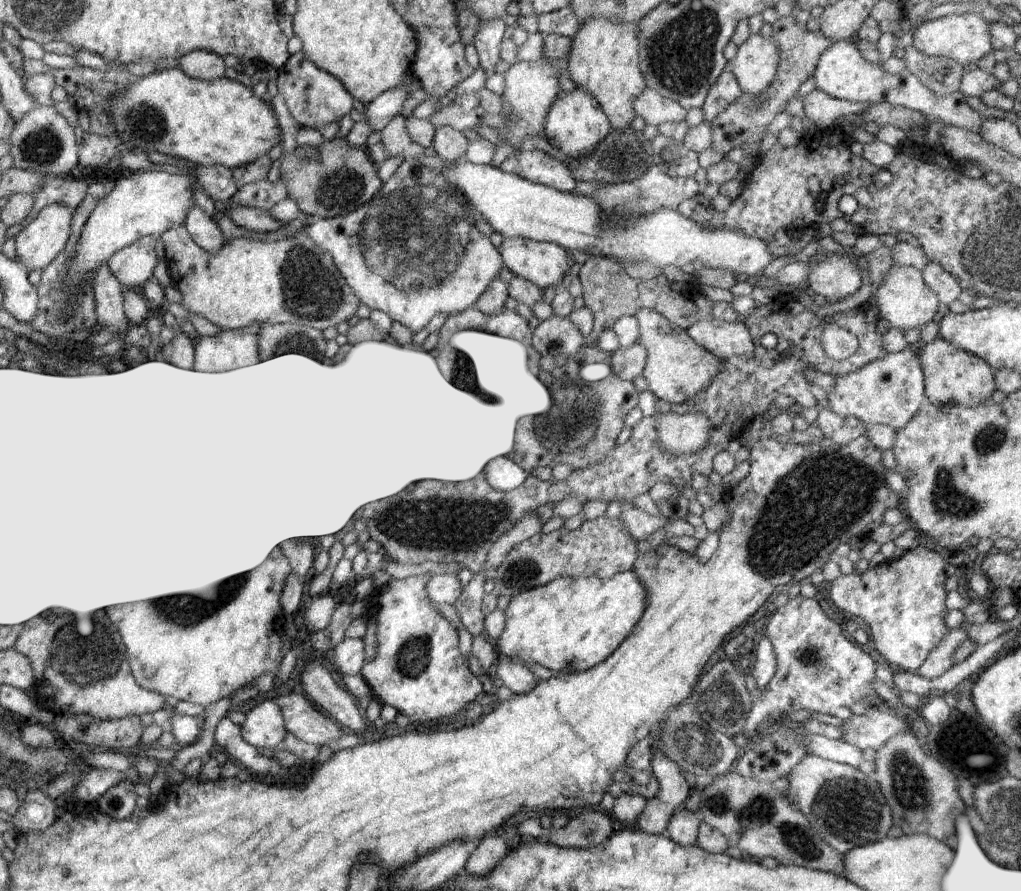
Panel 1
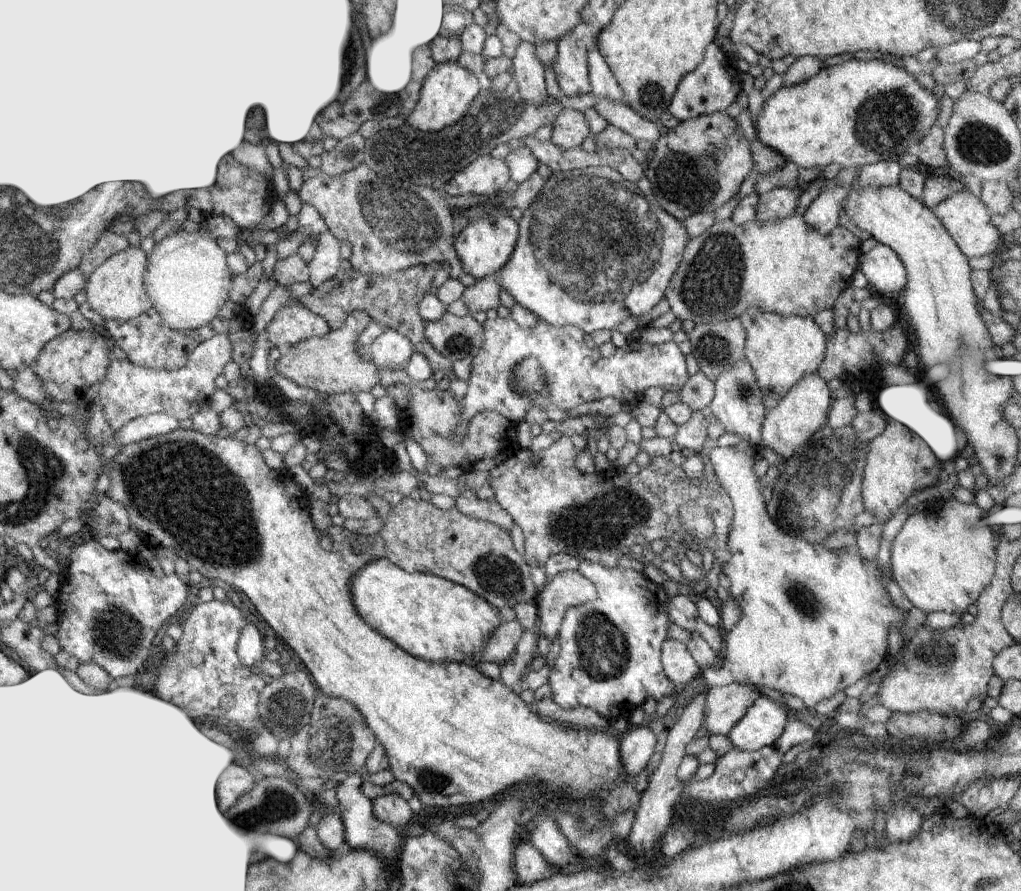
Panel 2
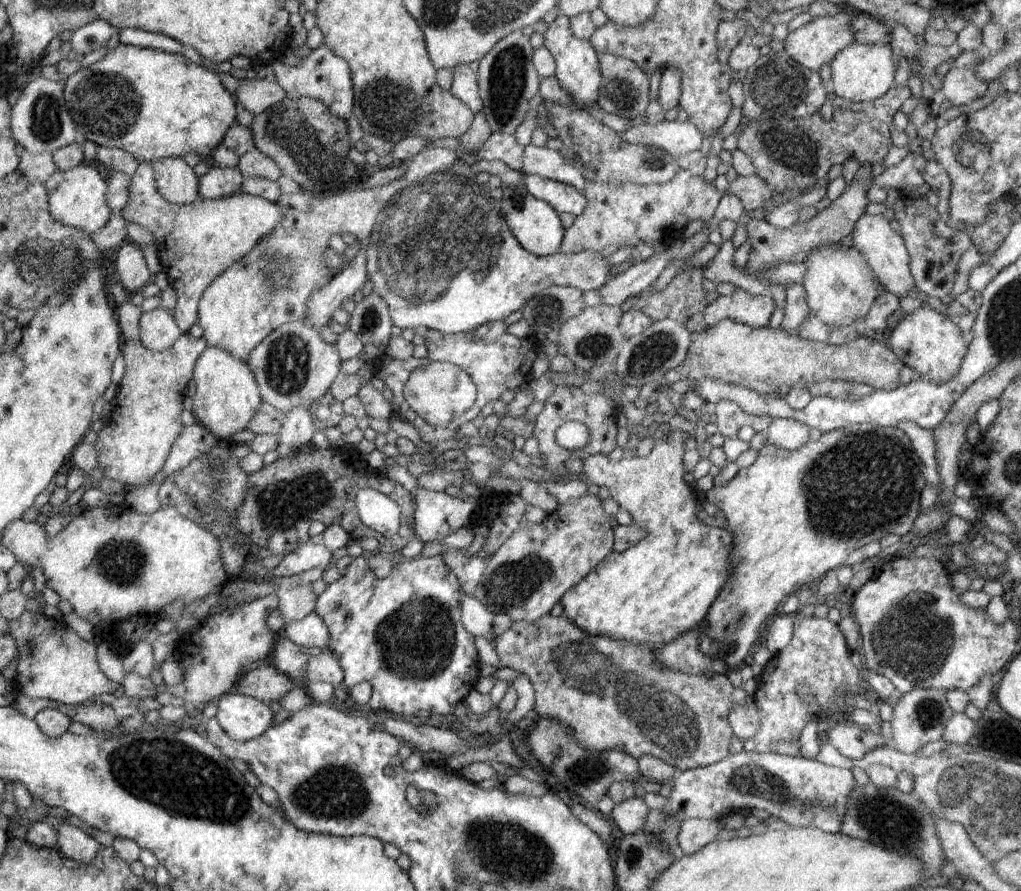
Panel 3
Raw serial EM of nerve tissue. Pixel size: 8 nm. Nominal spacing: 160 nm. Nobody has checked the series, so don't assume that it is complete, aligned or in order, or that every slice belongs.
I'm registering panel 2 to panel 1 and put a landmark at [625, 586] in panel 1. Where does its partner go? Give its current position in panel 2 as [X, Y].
[395, 586]

